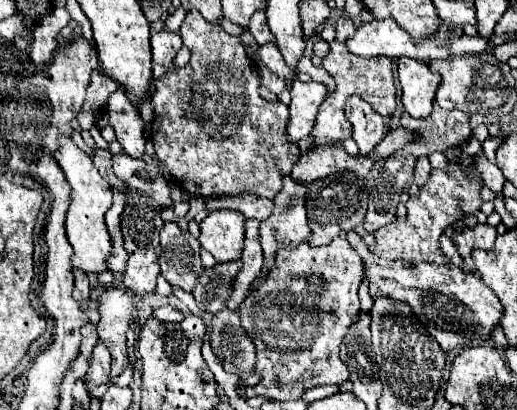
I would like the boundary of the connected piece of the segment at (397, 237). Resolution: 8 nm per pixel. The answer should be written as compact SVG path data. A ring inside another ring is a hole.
M459 158L449 160L449 172L435 170L431 172L431 180L423 190L419 190L419 196L409 198L407 206L407 218L405 222L391 222L375 232L375 246L373 252L389 258L389 260L405 260L405 262L437 262L437 264L449 264L449 260L439 250L439 236L441 232L459 220L463 214L475 214L481 206L479 196L479 176L473 172L473 180L465 180L463 172L459 170Z

